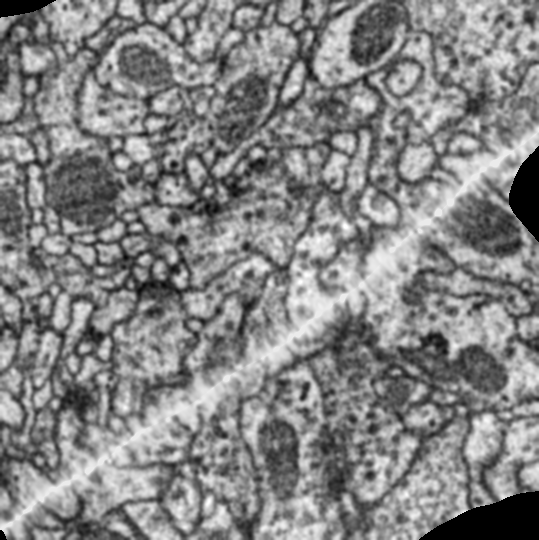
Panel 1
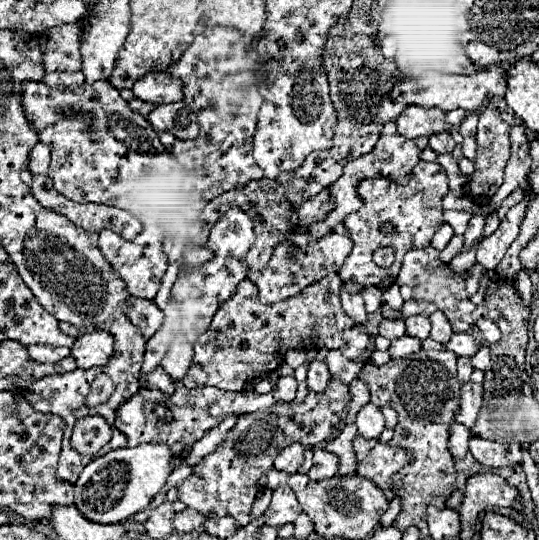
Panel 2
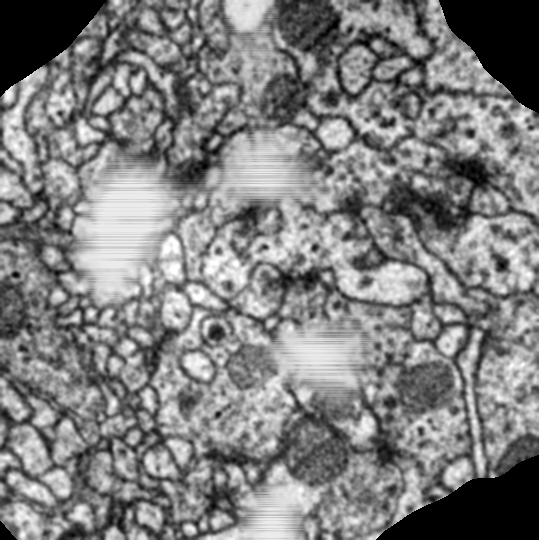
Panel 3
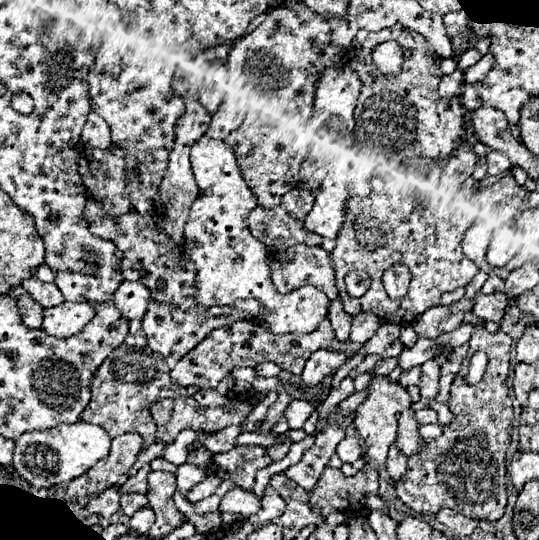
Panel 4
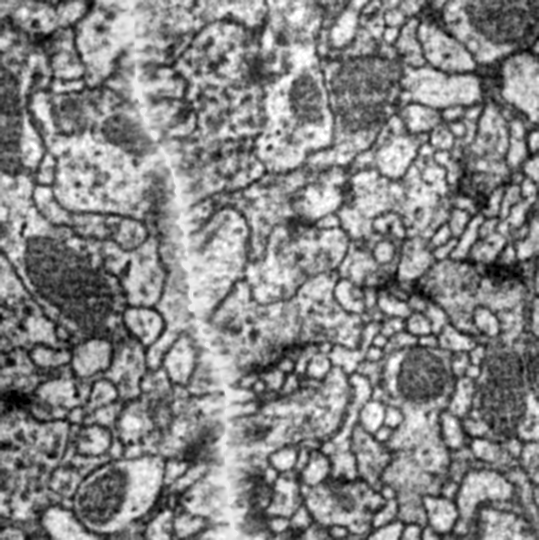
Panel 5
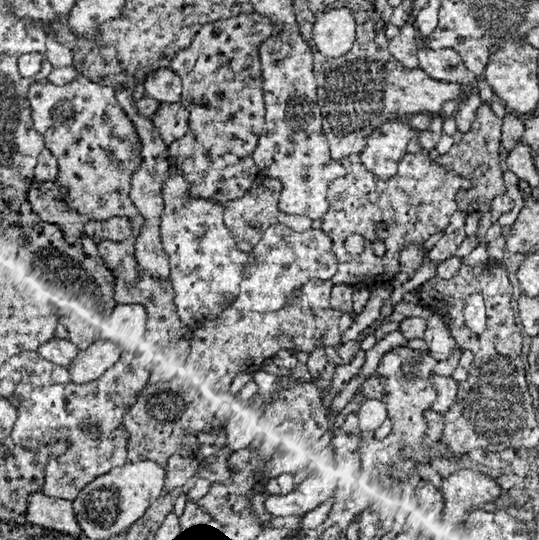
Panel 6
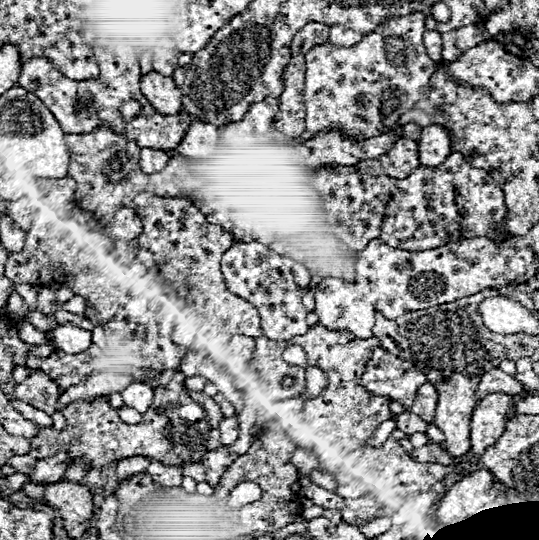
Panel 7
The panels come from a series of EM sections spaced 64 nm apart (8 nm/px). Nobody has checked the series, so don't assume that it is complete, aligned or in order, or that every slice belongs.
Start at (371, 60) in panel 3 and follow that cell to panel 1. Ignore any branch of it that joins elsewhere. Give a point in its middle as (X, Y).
(414, 163)

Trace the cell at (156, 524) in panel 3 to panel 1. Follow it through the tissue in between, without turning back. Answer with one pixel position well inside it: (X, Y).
(2, 408)

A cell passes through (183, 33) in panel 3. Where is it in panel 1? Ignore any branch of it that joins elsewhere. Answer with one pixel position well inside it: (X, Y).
(289, 6)

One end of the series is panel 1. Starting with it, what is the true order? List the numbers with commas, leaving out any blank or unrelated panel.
1, 2, 5, 7, 6, 4, 3

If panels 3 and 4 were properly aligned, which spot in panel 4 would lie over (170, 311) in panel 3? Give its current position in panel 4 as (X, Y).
(368, 332)

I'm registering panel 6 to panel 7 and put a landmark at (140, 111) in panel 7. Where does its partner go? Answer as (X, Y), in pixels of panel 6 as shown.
(112, 382)

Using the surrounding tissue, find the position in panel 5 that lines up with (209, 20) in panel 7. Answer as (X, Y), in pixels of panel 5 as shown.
(21, 306)

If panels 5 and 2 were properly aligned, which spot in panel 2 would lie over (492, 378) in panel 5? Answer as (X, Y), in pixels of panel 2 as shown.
(493, 384)

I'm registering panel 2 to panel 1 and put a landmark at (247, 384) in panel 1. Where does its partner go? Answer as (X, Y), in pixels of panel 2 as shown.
(321, 158)

